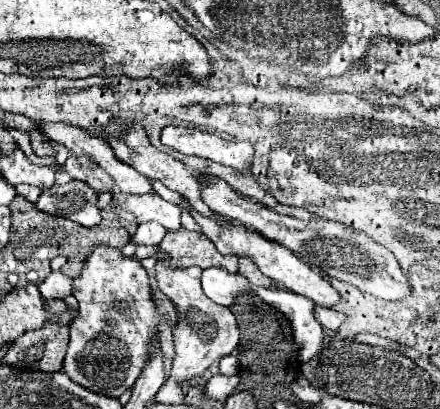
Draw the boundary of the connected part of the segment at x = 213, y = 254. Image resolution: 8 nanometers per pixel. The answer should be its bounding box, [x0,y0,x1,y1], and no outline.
[137,230,237,272]

